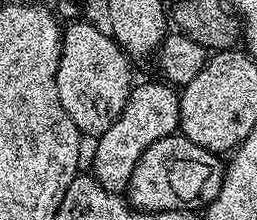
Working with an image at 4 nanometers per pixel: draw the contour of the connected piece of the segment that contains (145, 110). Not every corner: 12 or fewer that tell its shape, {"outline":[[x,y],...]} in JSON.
{"outline":[[163,80],[133,85],[97,137],[92,177],[127,191],[154,140],[177,133],[180,95]]}

